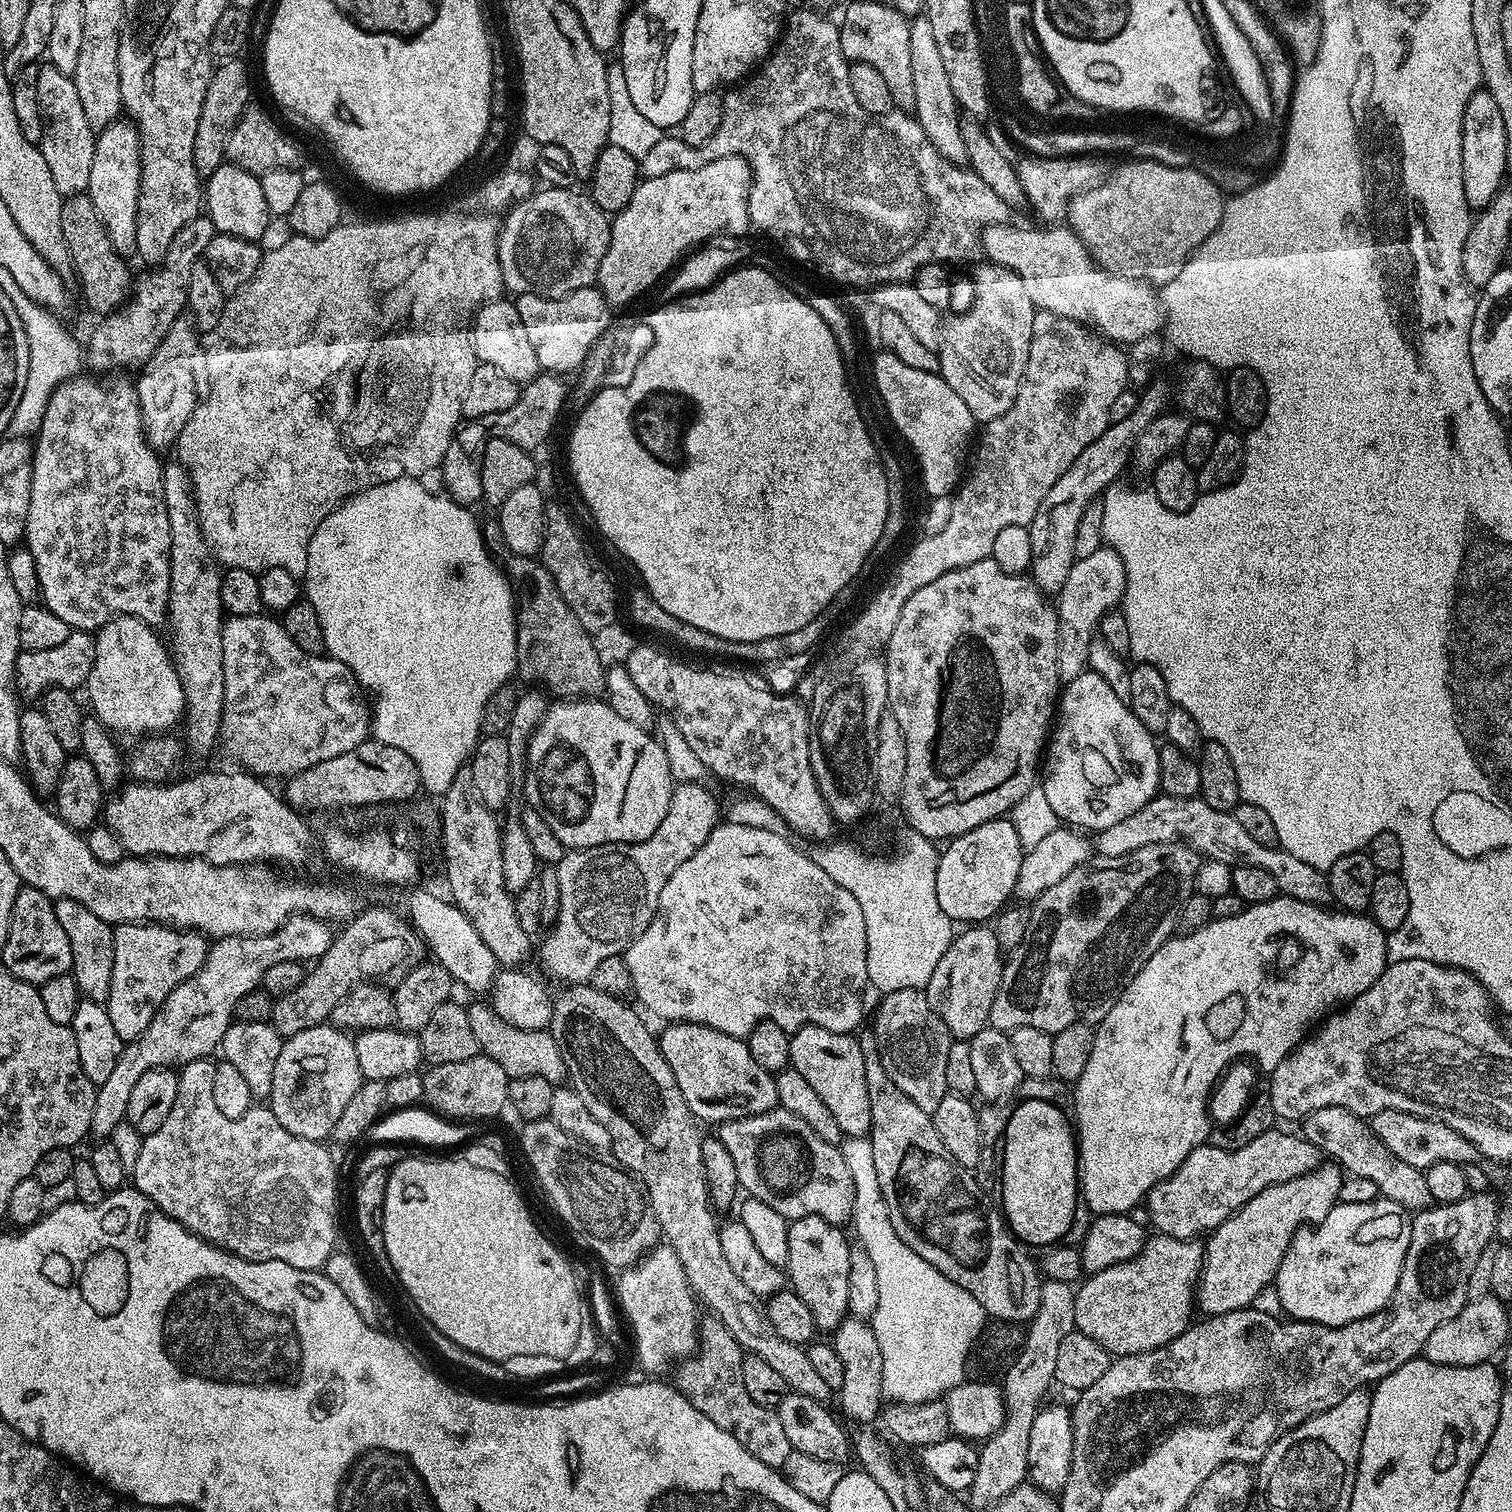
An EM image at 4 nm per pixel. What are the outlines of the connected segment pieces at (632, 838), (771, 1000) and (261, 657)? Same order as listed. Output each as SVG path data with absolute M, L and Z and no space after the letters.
M560 698L549 703L548 712L530 738L522 791L524 791L525 798L528 799L527 807L536 811L542 818L542 822L546 822L546 826L558 838L558 842L562 842L565 849L579 850L581 848L597 848L603 844L640 844L646 838L650 838L650 834L654 834L654 830L658 830L658 826L662 826L662 818L666 818L666 810L670 810L674 781L664 745L649 729L634 726L634 722L626 722L626 718L614 714L614 710L603 699Z
M717 823L716 829L710 838L706 838L703 846L686 862L682 862L674 874L670 874L658 898L656 917L622 957L633 980L635 999L640 999L654 1015L661 1016L664 1022L705 1024L714 1030L722 1030L722 1034L746 1038L750 1030L754 1030L754 1026L763 1020L778 1022L778 1026L790 1034L807 1024L852 1034L864 1020L864 987L867 989L870 983L867 974L866 921L862 918L862 906L858 906L854 894L842 890L842 886L838 886L838 882L834 882L834 878L830 878L822 866L815 864L807 851L799 852L780 832L758 830L745 824Z
M267 615L225 619L224 717L219 743L253 776L291 778L369 739L370 708L345 664L327 654L315 656L302 650L286 634L283 623Z

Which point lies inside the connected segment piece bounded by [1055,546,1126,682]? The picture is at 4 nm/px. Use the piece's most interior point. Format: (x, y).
(1095, 586)

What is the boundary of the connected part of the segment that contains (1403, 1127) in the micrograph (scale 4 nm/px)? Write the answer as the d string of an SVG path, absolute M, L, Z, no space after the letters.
M1382 1110L1371 1116L1370 1123L1372 1132L1382 1142L1382 1146L1394 1154L1394 1158L1402 1158L1402 1162L1421 1170L1438 1162L1454 1162L1463 1166L1481 1159L1479 1150L1469 1140L1436 1120L1406 1114L1402 1110Z

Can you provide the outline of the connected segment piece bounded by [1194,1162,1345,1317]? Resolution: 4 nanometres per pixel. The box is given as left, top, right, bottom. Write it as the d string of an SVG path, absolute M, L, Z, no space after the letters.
M1321 1162L1314 1170L1290 1182L1275 1184L1262 1190L1262 1194L1254 1194L1250 1202L1243 1204L1233 1216L1226 1218L1217 1228L1213 1228L1204 1244L1204 1264L1200 1267L1200 1279L1196 1286L1195 1307L1199 1311L1201 1308L1205 1317L1210 1317L1255 1305L1260 1291L1275 1281L1278 1266L1282 1266L1282 1258L1296 1233L1305 1226L1320 1224L1322 1218L1326 1218L1326 1214L1330 1214L1330 1210L1337 1204L1338 1190L1342 1190L1344 1177L1345 1173L1339 1164Z

